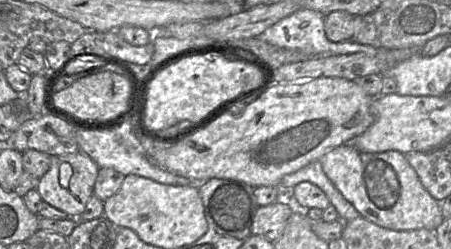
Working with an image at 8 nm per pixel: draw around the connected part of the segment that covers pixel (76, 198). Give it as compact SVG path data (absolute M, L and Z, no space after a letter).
M82 151L52 156L49 170L38 180L36 190L42 200L64 211L68 217L79 218L90 197L94 194L99 166Z

